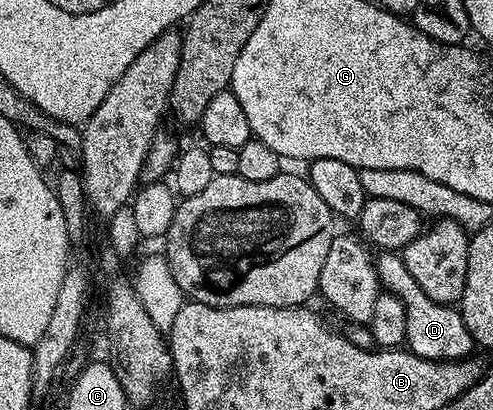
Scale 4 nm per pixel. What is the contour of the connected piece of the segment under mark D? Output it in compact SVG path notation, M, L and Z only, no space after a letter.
M382 252L374 258L374 266L378 269L378 279L385 293L396 296L400 304L404 304L406 329L405 349L411 354L433 362L455 362L461 358L471 357L475 353L476 343L462 319L461 309L445 306L436 300L431 300L416 284L412 272L404 264L401 253Z

